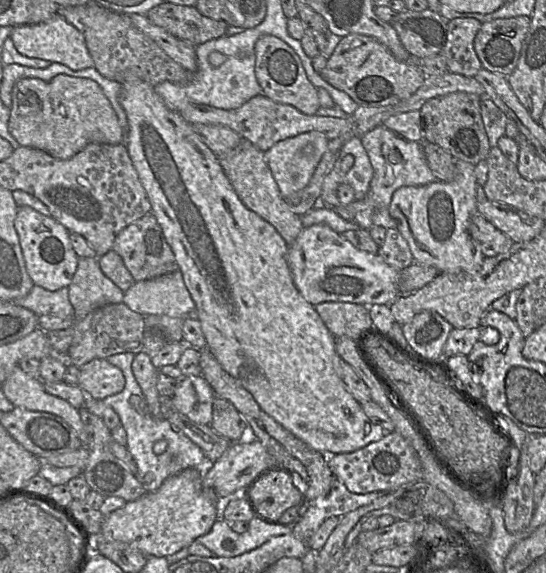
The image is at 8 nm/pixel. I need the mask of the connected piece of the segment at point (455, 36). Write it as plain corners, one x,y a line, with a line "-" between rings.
474,18
448,21
446,41
441,51
448,72
474,78
482,69
474,49
474,39
481,25

